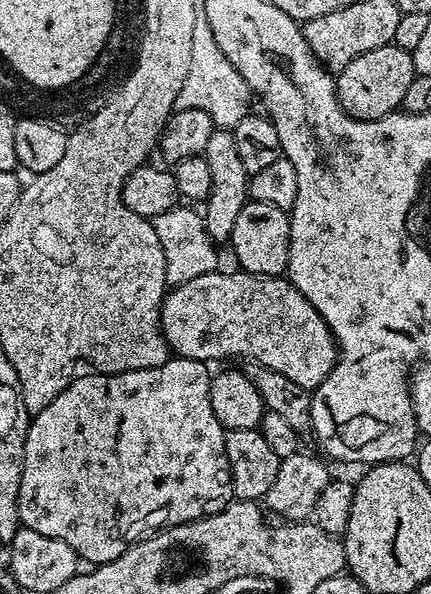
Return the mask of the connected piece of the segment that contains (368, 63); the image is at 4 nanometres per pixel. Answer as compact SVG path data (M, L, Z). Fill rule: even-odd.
M392 43L375 47L375 51L363 51L363 55L351 59L351 63L336 74L337 98L347 115L360 121L374 121L401 109L403 95L407 87L411 87L414 75L410 50Z

